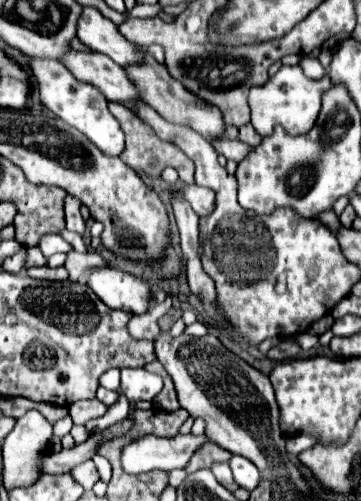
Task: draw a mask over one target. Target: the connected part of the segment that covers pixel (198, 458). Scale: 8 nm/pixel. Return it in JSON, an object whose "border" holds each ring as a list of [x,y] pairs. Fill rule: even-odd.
{"border":[[[206,442],[194,452],[192,460],[188,462],[188,466],[184,470],[190,474],[190,472],[196,472],[198,468],[210,468],[214,462],[228,462],[230,458],[232,458],[232,454],[226,452],[224,448],[220,448],[218,444]]]}

